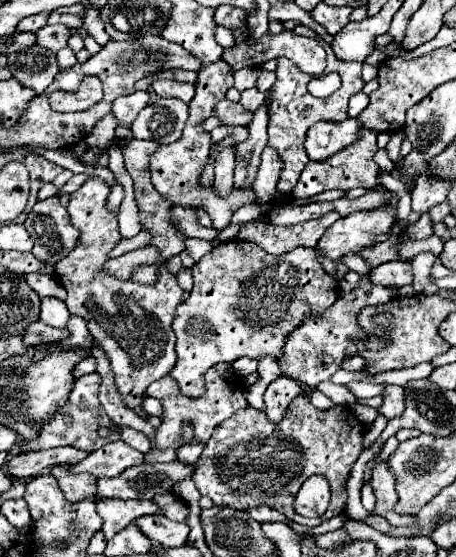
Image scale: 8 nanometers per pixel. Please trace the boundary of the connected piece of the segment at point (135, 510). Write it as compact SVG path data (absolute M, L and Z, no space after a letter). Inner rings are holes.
M98 499L96 511L102 517L102 531L106 539L112 539L118 531L122 531L126 525L130 525L134 519L142 515L154 515L158 513L158 507L154 507L154 501L142 501L142 499Z

